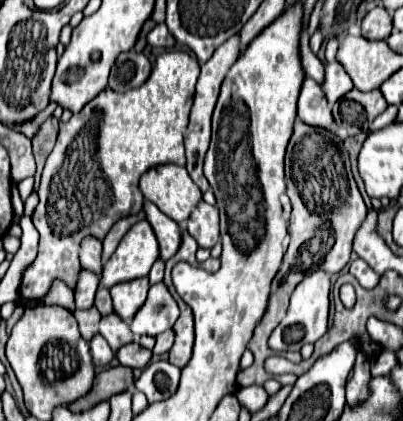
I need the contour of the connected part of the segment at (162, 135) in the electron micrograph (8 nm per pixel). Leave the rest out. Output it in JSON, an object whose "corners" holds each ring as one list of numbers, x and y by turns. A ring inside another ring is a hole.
{"corners":[[161,53,141,87,125,93,107,87,73,115,67,125,59,125,57,143,41,175,39,205,31,217,41,239,39,255,21,281,23,299,39,301,53,279,61,279,73,289,81,271,81,239,87,235,103,239,119,219,141,211,139,177,149,167,159,163,185,165,183,129,189,121,197,77,199,63,189,53]]}

